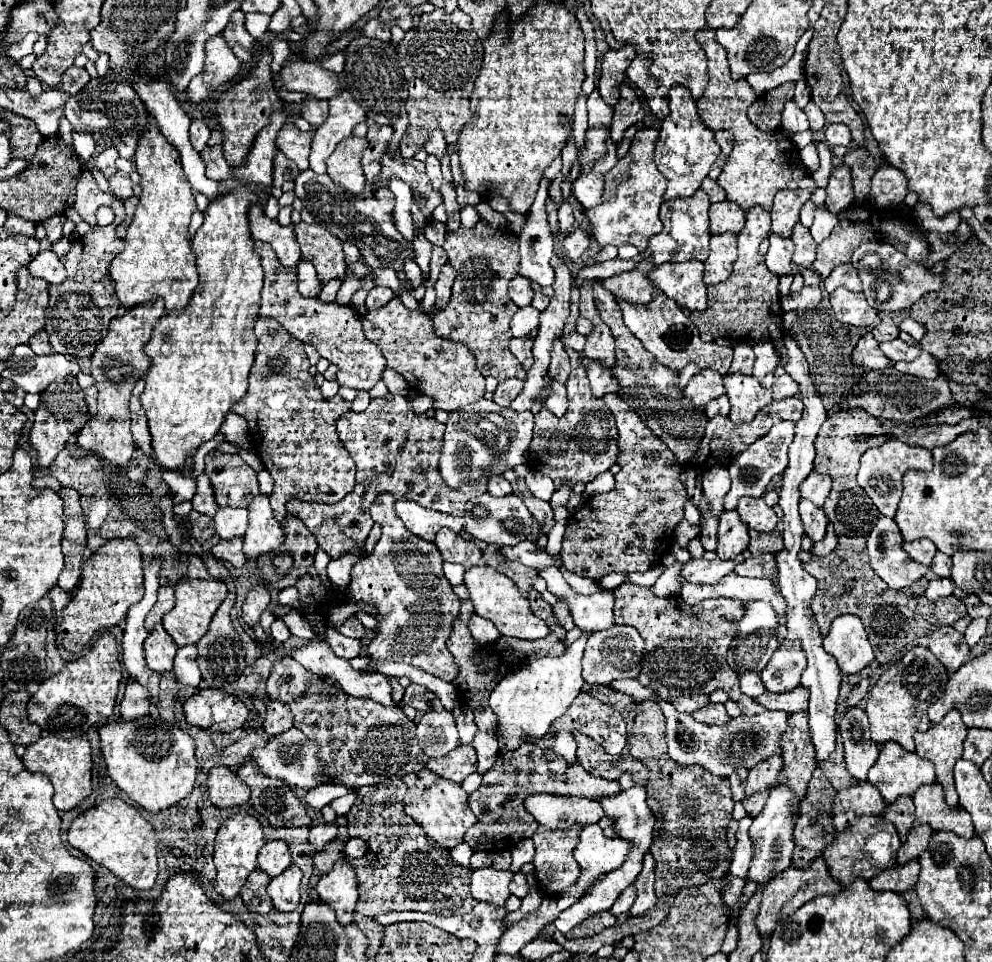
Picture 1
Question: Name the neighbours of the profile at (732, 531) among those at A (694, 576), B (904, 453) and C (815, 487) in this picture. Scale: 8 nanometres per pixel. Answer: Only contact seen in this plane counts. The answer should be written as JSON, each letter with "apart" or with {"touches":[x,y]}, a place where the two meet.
{"A":{"touches":[729,559]},"B":"apart","C":"apart"}

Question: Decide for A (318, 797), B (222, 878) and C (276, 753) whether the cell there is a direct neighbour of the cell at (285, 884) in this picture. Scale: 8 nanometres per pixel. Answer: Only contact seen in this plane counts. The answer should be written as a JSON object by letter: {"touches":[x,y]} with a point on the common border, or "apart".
{"A":"apart","B":"apart","C":"apart"}

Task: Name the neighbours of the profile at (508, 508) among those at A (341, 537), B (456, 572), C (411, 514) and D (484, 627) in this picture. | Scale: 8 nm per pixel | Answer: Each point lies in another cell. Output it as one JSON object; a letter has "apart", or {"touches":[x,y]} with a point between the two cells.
{"A":{"touches":[471,498]},"B":"apart","C":{"touches":[463,522]},"D":"apart"}

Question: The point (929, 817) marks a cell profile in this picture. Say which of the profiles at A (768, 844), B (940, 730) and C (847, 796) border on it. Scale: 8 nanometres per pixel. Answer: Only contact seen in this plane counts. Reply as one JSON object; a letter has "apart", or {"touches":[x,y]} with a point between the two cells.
{"A":"apart","B":{"touches":[944,797]},"C":"apart"}

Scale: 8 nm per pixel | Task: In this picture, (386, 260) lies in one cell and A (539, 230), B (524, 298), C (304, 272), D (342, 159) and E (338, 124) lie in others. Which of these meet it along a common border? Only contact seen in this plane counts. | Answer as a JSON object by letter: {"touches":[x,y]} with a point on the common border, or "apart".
{"A":"apart","B":"apart","C":"apart","D":{"touches":[343,188]},"E":{"touches":[315,172]}}

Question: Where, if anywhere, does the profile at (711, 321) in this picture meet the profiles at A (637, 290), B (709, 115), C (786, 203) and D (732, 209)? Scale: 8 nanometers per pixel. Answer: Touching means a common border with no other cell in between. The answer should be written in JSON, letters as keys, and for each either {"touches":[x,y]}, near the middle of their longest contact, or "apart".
{"A":"apart","B":{"touches":[760,206]},"C":{"touches":[770,222]},"D":{"touches":[744,222]}}

